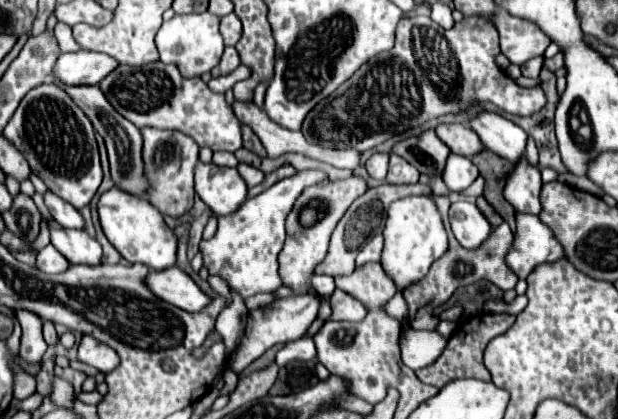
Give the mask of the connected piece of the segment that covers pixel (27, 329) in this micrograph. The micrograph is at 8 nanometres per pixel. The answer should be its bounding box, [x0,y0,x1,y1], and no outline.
[16,310,46,362]

